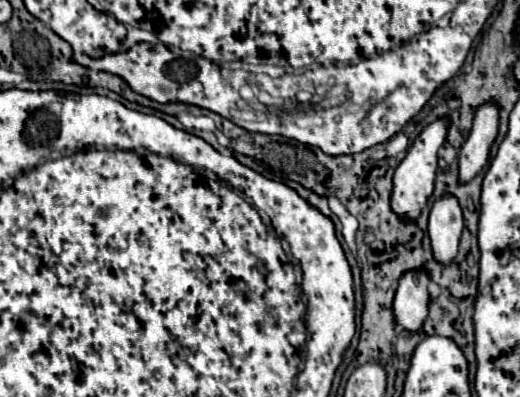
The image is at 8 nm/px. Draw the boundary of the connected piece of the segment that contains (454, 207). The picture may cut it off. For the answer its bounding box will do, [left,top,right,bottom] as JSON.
[429,194,463,264]

